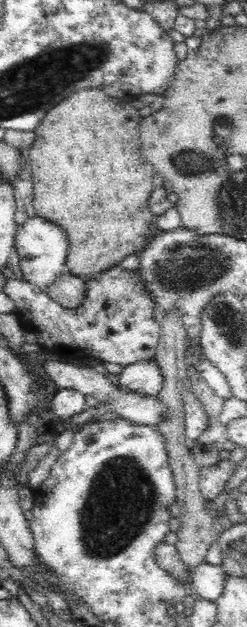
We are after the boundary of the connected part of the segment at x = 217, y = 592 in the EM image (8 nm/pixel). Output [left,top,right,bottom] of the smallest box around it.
[191,561,226,602]

